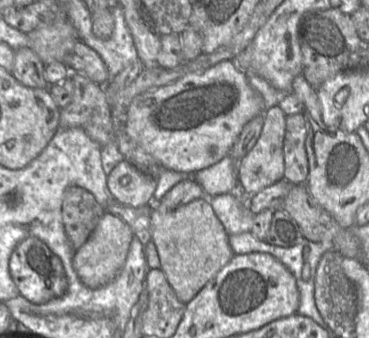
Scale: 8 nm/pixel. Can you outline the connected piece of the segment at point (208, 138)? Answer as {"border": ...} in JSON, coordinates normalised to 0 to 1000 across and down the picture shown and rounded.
{"border":[[[610,178],[583,189],[547,213],[512,216],[493,231],[453,249],[447,254],[396,269],[369,284],[355,302],[347,328],[336,349],[336,385],[363,411],[398,453],[412,459],[447,503],[469,503],[477,509],[499,512],[507,518],[523,518],[545,503],[553,503],[583,482],[593,479],[607,464],[618,462],[653,396],[661,373],[699,340],[715,334],[715,314],[707,287],[680,257],[672,243],[667,216],[648,204],[645,195],[629,178]]]}

